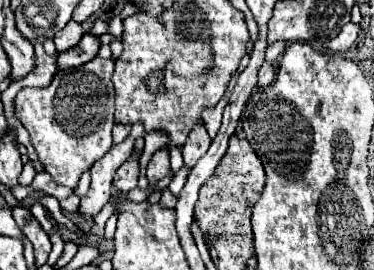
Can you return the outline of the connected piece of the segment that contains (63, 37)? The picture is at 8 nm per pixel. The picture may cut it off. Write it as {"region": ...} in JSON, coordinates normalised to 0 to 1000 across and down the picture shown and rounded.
{"region":[[[190,74],[184,96],[158,111],[158,126],[147,126],[147,141],[142,141],[147,170],[152,170],[152,193],[174,193],[174,185],[206,170],[217,133],[222,133],[222,104],[201,74]]]}

